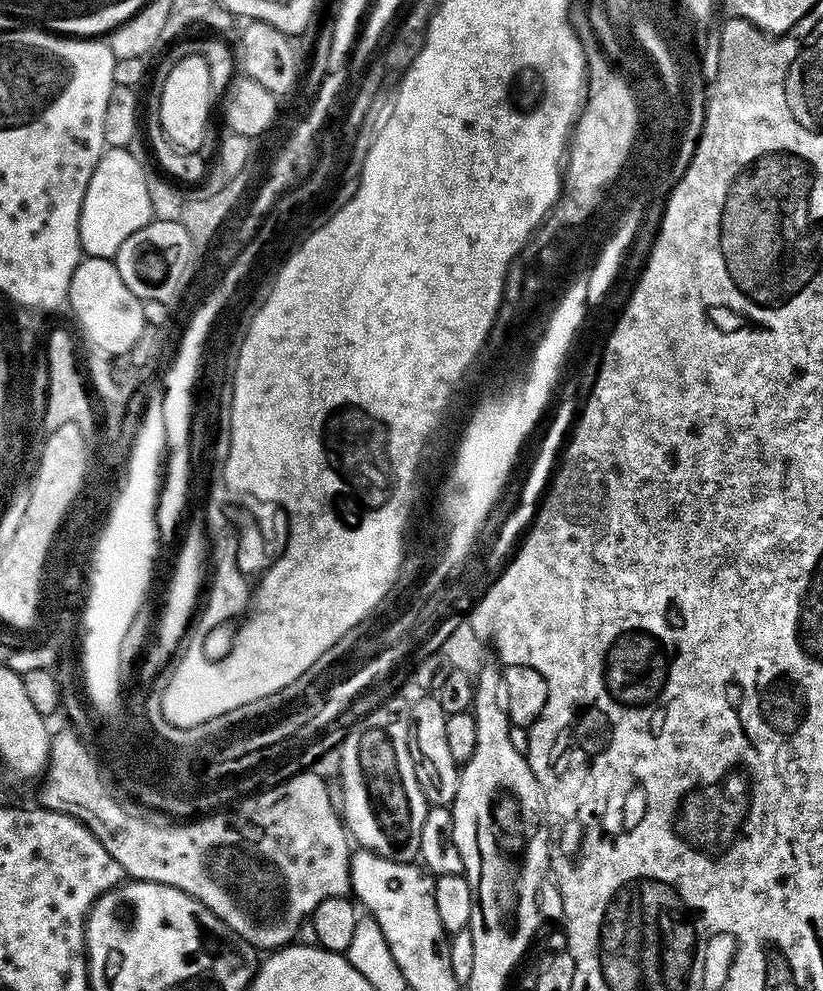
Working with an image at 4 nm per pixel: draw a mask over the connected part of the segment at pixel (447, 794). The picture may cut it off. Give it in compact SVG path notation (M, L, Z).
M420 694L415 698L417 700L411 701L408 709L408 745L414 758L418 782L429 805L448 806L460 781L458 762L454 754L450 754L450 746L446 743L446 722L449 716L443 712L435 695Z

